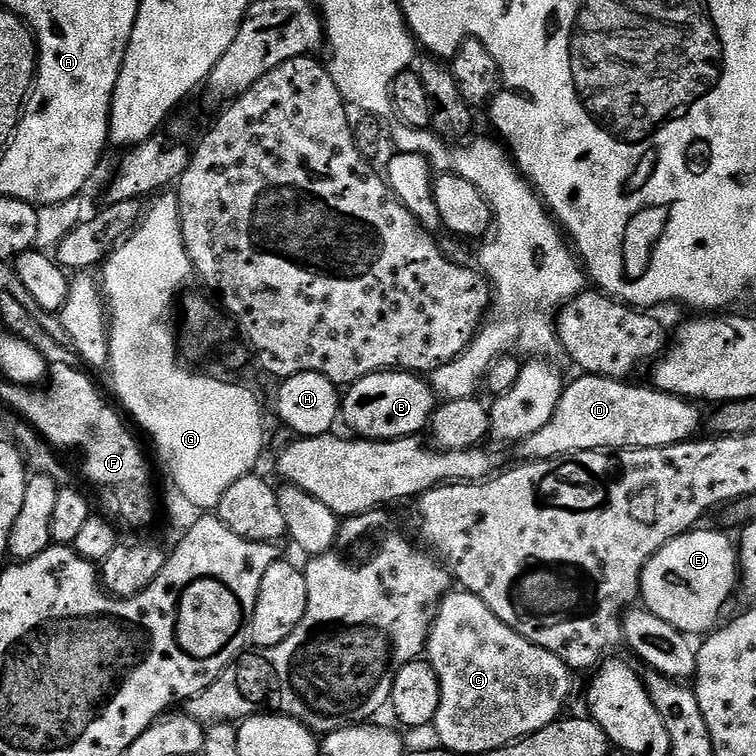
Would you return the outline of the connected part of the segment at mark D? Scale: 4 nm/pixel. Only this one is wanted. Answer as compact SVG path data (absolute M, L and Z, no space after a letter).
M577 375L577 380L567 385L558 402L558 410L554 410L554 418L538 430L538 434L530 434L530 438L521 440L518 445L519 459L556 460L559 456L569 456L575 452L602 452L605 450L631 450L634 448L665 448L671 444L683 444L695 437L702 428L702 412L695 403L682 396L671 396L669 392L661 392L655 386L643 388L637 382L627 380L611 380L601 376Z

